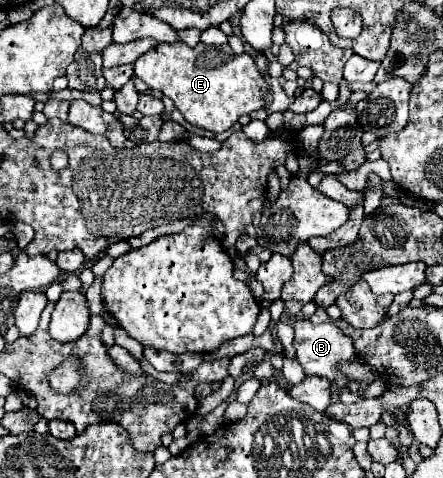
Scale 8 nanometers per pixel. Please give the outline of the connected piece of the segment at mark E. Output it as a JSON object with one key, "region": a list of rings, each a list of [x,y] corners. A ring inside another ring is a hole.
{"region":[[[181,41],[159,43],[135,61],[135,75],[149,85],[167,95],[175,107],[181,111],[187,123],[213,133],[223,133],[231,129],[241,115],[249,115],[265,107],[269,85],[259,73],[255,59],[249,53],[235,55],[229,45],[205,45],[187,47]]]}

